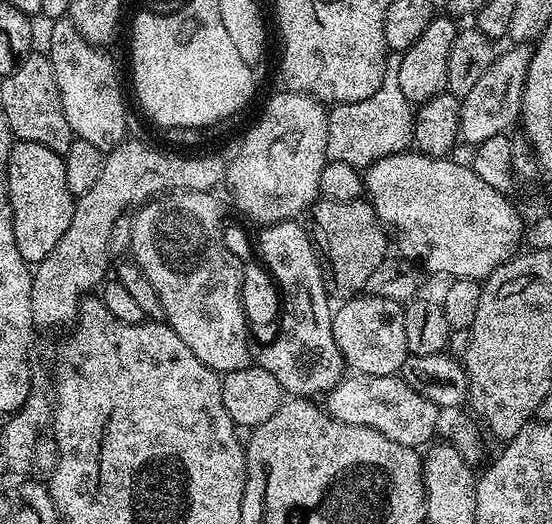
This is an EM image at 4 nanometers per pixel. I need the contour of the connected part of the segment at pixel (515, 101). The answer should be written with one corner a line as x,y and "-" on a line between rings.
514,44
509,50
496,54
484,76
473,85
473,88
460,102
459,133
462,142
477,146
489,137
504,134
514,122
522,116
522,102
528,67
531,64
532,48
528,44

